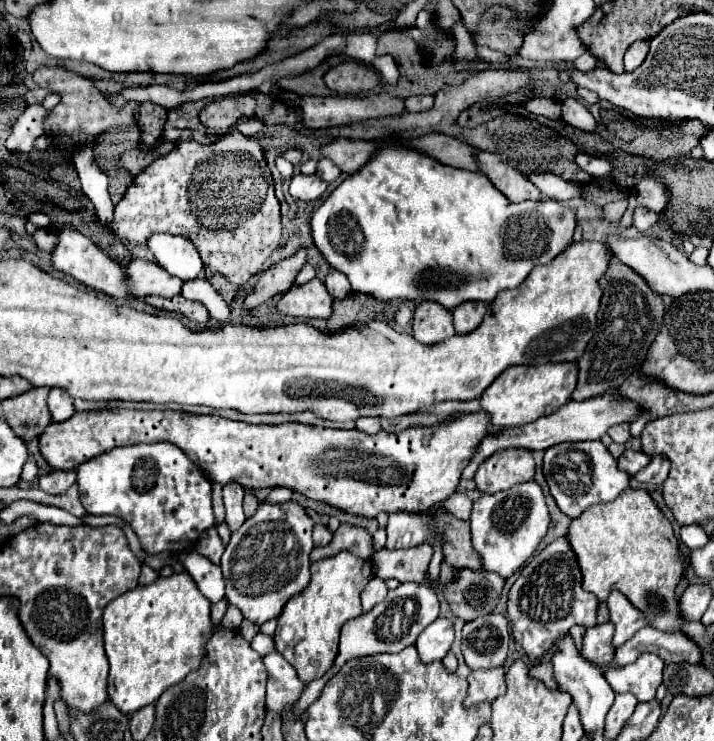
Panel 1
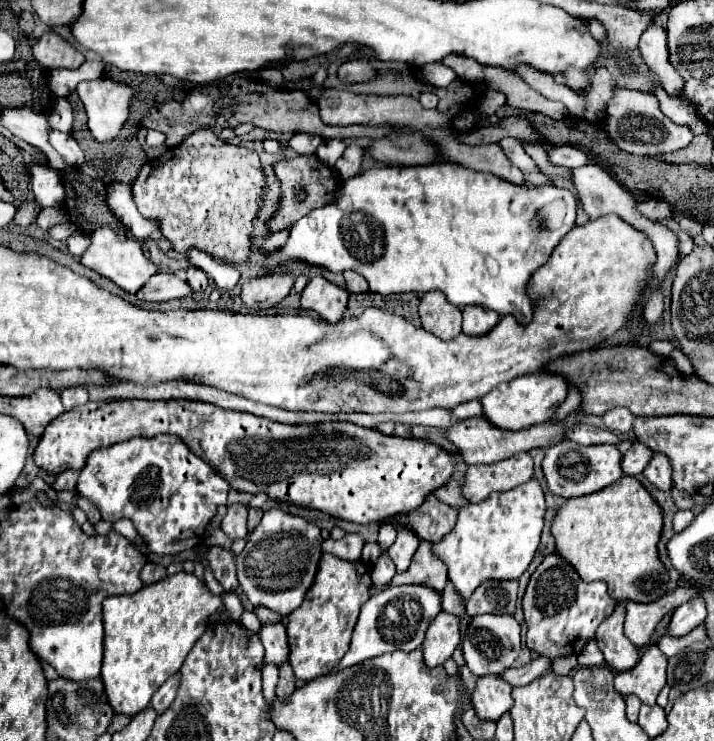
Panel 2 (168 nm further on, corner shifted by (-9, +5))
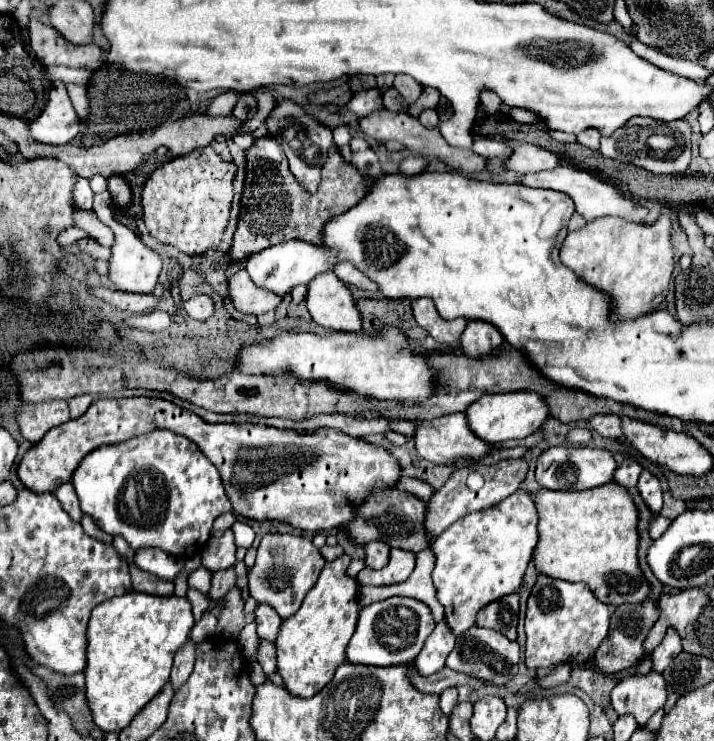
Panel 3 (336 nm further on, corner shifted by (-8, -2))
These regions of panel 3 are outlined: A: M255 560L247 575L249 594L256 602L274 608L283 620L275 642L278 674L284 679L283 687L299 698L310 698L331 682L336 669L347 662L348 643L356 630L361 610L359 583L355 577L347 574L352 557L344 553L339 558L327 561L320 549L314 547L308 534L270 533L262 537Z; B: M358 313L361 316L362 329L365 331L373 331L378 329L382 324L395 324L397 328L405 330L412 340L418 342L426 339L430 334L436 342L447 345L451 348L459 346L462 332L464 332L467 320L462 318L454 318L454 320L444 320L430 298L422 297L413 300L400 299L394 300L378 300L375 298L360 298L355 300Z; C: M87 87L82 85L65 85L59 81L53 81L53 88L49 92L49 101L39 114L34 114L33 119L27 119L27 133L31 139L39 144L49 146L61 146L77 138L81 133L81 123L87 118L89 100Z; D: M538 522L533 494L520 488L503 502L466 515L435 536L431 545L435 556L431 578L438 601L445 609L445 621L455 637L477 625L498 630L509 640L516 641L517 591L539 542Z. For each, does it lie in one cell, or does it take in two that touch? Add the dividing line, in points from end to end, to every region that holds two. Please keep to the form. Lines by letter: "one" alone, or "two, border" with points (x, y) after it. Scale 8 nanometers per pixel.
A: two, border (327, 561), (319, 571), (315, 582), (305, 594), (297, 610), (283, 620)
B: two, border (410, 300), (413, 318), (427, 334)
C: two, border (67, 85), (66, 93), (76, 115), (81, 120)
D: two, border (516, 592), (507, 593), (484, 605), (475, 615), (475, 624)

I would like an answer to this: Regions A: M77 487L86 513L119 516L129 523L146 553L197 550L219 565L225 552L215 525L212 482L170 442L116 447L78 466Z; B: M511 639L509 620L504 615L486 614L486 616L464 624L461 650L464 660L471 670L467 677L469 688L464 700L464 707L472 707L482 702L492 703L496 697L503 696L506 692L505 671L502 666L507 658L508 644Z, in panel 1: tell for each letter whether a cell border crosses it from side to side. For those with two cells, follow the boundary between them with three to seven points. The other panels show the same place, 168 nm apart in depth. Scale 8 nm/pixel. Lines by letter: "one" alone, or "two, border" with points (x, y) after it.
A: two, border (215, 526), (206, 529), (197, 538), (196, 549)
B: two, border (501, 667), (486, 668), (471, 670)

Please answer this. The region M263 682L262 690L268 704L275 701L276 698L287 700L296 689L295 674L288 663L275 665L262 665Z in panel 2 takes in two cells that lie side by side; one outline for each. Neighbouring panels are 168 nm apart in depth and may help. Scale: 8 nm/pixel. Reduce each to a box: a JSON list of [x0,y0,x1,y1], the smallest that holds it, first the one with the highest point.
[[262,665,278,704],[276,663,296,700]]

